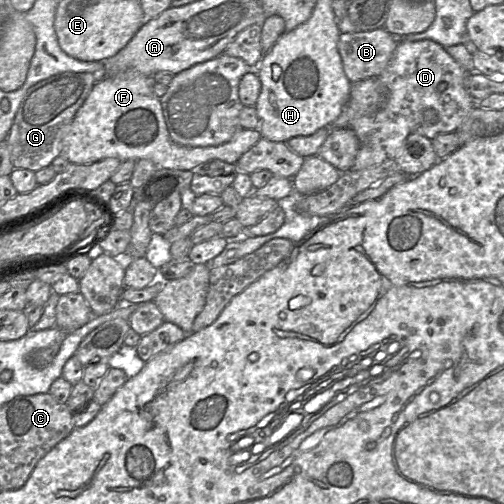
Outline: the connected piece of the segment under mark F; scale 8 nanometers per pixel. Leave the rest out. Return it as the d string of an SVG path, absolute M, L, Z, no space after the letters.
M135 70L100 77L79 108L62 139L61 155L72 164L93 164L105 158L121 161L149 159L158 169L194 171L212 160L236 164L261 138L258 129L240 129L230 141L218 146L190 147L172 141L160 98L150 86L149 77Z

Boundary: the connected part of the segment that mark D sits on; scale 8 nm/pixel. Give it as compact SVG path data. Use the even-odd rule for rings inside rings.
M399 39L392 59L378 76L387 88L384 107L371 116L354 120L350 126L359 140L359 151L351 170L363 170L396 158L411 133L432 140L438 134L455 132L477 103L464 87L467 74L439 43ZM428 108L438 113L438 120L434 123L423 118L423 112Z

